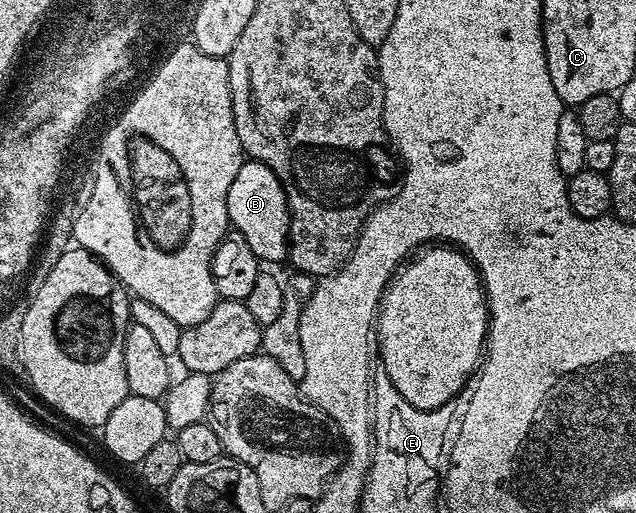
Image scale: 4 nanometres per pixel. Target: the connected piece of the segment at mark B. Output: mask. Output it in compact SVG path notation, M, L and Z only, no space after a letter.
M256 159L244 162L234 176L230 193L226 193L226 209L231 230L241 235L246 245L250 245L257 259L265 264L285 262L288 259L292 212L288 210L288 198L274 169L262 165Z

